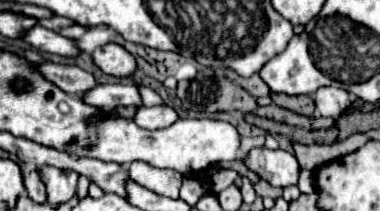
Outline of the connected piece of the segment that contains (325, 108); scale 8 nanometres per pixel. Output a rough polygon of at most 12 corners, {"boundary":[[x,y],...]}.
{"boundary":[[325,86],[315,94],[321,116],[339,118],[351,106],[351,94]]}

